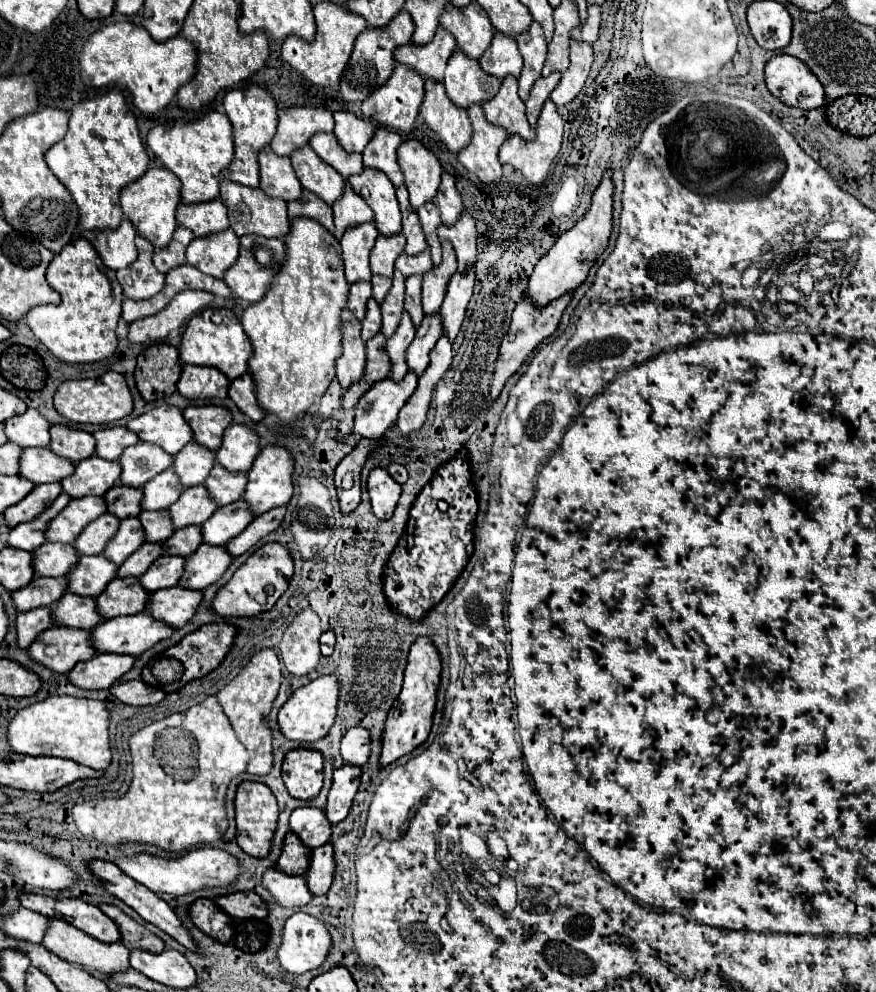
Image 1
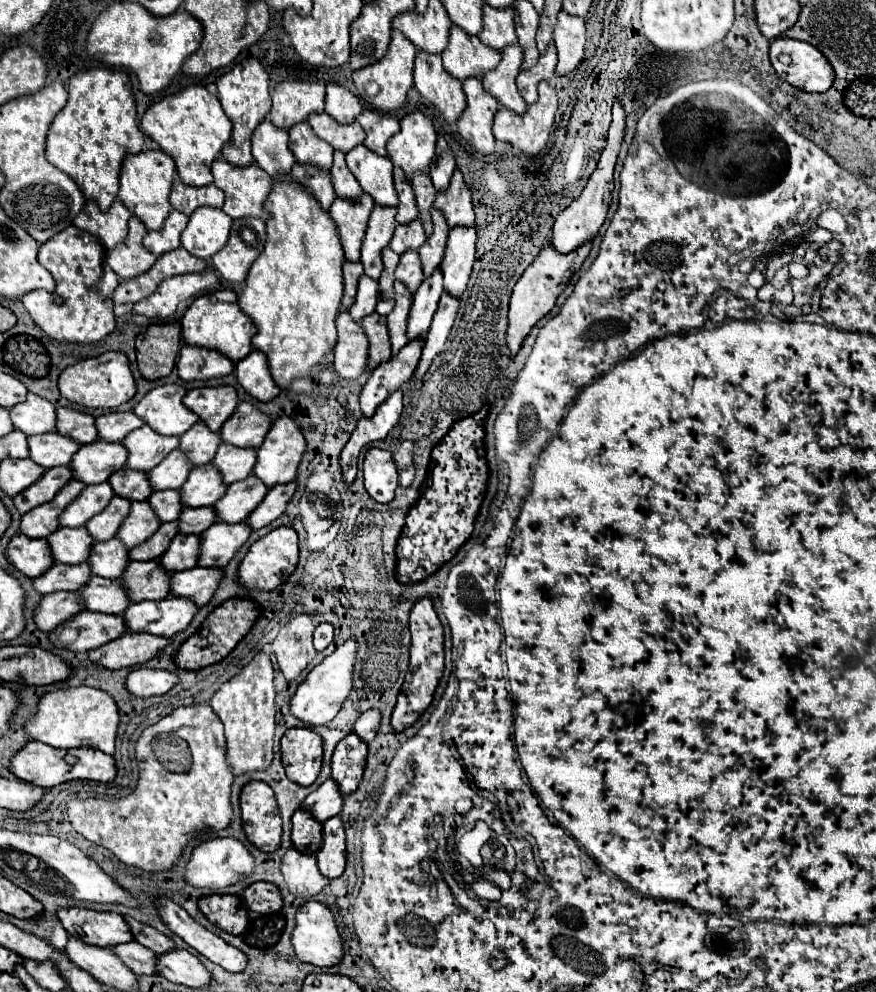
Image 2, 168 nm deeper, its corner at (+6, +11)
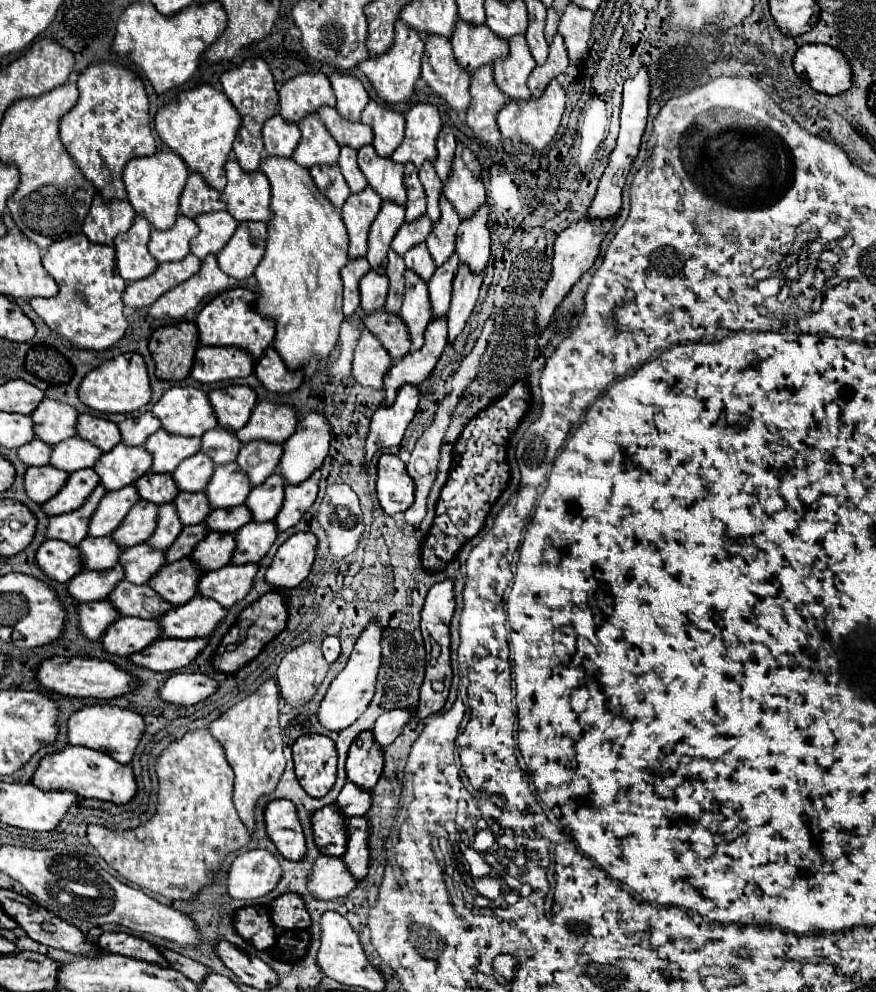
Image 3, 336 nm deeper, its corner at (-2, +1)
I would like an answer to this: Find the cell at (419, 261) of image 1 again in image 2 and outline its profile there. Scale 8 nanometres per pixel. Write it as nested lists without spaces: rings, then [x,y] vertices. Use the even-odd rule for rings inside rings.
[[[414,219],[410,221],[410,225],[396,225],[394,237],[390,241],[390,249],[400,255],[408,249],[418,249],[424,241],[426,241],[426,235],[424,235],[422,223],[420,219]]]

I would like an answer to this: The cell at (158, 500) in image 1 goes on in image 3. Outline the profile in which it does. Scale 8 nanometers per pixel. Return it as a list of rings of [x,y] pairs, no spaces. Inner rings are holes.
[[[196,453],[188,459],[184,459],[176,471],[172,473],[172,479],[178,487],[178,491],[204,491],[206,481],[210,481],[210,475],[214,473],[214,463],[210,463],[210,457]]]

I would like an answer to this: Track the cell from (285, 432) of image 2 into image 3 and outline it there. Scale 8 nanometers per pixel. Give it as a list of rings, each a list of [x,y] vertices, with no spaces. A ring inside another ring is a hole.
[[[308,413],[298,421],[296,433],[282,443],[282,457],[278,463],[280,475],[288,485],[306,481],[328,455],[330,447],[330,425],[320,413]]]

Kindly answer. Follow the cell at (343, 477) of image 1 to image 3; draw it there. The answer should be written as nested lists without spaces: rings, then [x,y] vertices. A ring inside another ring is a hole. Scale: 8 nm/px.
[[[404,385],[392,407],[378,407],[372,415],[370,433],[366,437],[366,461],[382,447],[400,445],[408,423],[412,421],[418,407],[418,387]]]

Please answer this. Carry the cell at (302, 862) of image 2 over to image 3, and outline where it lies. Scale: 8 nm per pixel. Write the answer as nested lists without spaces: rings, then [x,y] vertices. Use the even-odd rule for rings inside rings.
[[[320,855],[312,865],[306,887],[314,899],[328,901],[348,895],[356,887],[356,883],[358,881],[354,881],[350,871],[346,871],[340,857]]]

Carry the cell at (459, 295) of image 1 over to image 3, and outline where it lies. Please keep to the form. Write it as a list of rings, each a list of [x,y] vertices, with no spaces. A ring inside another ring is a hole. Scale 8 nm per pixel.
[[[488,205],[480,207],[480,211],[462,221],[456,235],[456,255],[460,263],[468,265],[470,271],[482,273],[490,259],[490,233],[488,233]]]

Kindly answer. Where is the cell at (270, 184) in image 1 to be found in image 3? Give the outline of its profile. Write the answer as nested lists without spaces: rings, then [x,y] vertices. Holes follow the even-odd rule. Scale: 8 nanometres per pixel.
[[[274,115],[264,123],[262,135],[264,135],[266,155],[274,155],[274,157],[292,157],[300,141],[298,125],[286,123],[280,115]]]

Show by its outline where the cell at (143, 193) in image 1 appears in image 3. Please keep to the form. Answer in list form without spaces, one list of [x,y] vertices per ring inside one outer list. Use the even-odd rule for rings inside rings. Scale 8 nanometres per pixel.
[[[172,151],[154,153],[152,157],[136,157],[124,167],[124,185],[128,193],[128,201],[138,217],[144,217],[154,229],[168,231],[174,227],[178,217],[178,197],[182,187],[186,185],[188,167],[186,163]]]

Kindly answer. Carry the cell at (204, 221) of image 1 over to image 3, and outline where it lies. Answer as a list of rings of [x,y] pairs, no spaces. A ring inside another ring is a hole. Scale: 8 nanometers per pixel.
[[[190,173],[186,187],[180,195],[180,211],[194,219],[200,213],[208,211],[224,211],[226,203],[220,201],[220,193],[212,187],[208,187],[198,173]]]

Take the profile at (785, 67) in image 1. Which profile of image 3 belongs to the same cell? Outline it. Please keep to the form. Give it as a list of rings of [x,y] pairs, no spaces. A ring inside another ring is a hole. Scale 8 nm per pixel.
[[[804,45],[794,55],[794,71],[824,95],[840,95],[850,87],[850,65],[844,55],[828,45]]]

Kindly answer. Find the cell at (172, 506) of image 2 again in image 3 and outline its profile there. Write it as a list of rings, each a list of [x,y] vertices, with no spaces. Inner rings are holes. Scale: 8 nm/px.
[[[178,493],[174,507],[182,525],[198,525],[210,513],[210,507],[206,507],[206,495],[202,493]]]

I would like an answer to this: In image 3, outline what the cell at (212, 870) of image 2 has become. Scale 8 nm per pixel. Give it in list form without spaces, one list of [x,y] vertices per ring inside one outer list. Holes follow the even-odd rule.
[[[262,849],[246,851],[234,859],[228,871],[226,889],[234,899],[256,899],[270,893],[280,875],[282,869],[272,853]]]

